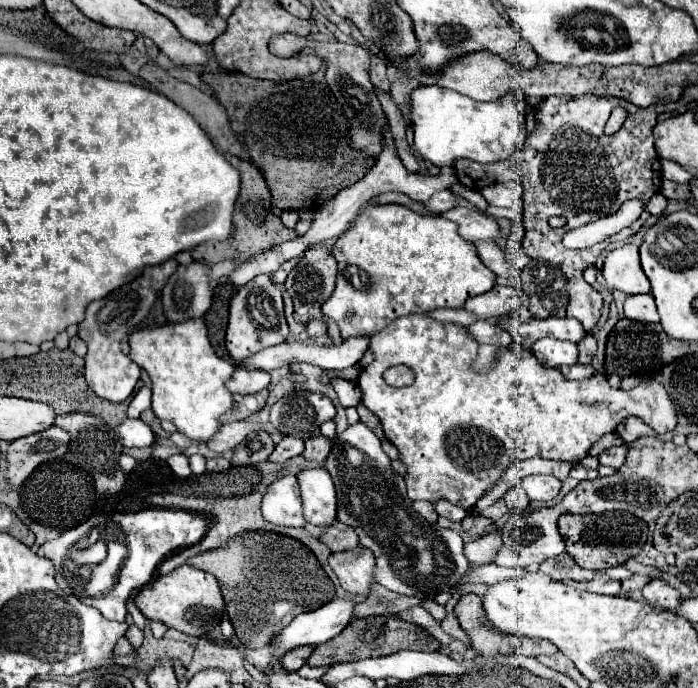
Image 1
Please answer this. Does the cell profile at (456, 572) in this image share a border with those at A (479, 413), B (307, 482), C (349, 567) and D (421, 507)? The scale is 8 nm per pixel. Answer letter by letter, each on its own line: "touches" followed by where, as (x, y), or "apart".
A: touches (406, 489)
B: touches (336, 491)
C: touches (375, 560)
D: touches (420, 515)

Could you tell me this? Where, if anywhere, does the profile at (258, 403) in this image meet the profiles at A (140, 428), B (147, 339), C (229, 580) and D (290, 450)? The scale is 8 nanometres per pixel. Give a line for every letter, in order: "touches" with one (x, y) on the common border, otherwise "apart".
A: apart
B: touches (229, 410)
C: apart
D: apart

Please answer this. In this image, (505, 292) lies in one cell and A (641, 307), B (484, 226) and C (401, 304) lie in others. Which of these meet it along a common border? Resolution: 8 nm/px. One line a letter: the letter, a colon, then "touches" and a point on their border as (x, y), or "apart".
A: apart
B: apart
C: touches (478, 295)

